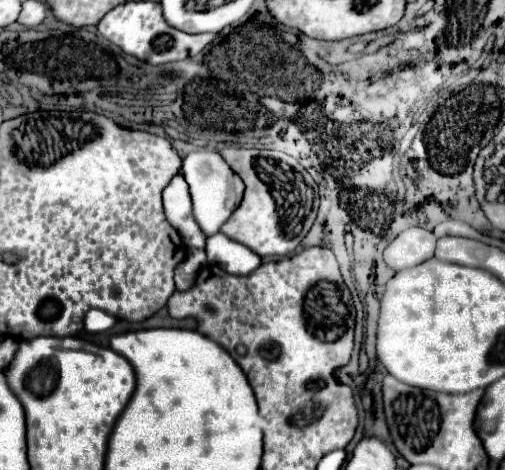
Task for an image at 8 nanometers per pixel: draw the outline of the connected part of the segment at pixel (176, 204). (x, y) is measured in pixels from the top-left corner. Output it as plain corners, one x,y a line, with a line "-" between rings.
180,173
176,175
176,179
172,179
166,185
166,189
162,191
162,199
164,199
166,219
172,223
172,227
176,227
184,245
194,247
194,239
200,237
200,227
196,225
196,221
192,217
188,183

